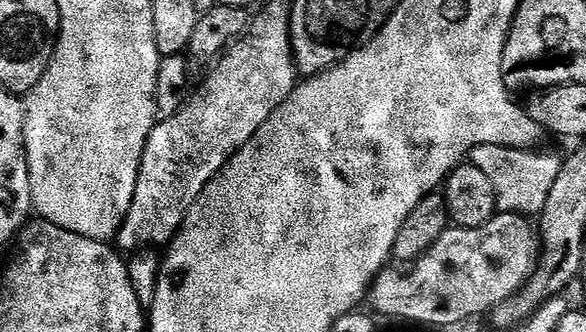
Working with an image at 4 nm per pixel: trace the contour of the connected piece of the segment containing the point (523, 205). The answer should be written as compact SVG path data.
M482 145L475 147L470 156L471 166L482 169L490 185L494 185L496 205L501 212L525 217L539 216L546 205L546 197L550 197L550 189L554 189L554 181L558 181L558 173L562 166L558 158L550 159L536 151L519 151L502 145Z

